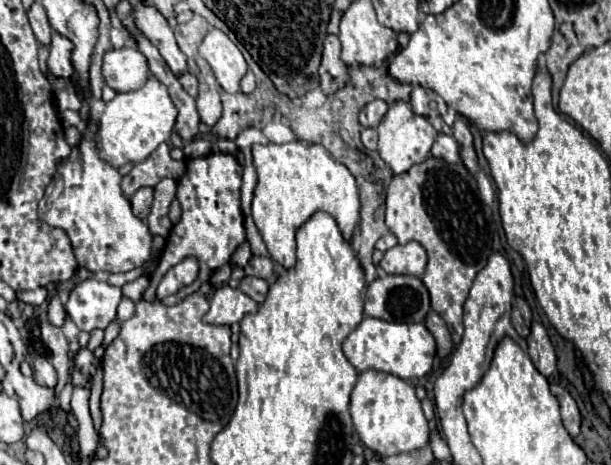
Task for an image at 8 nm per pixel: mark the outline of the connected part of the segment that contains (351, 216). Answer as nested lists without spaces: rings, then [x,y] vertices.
[[[290,141],[284,145],[274,145],[274,143],[254,145],[252,155],[254,155],[256,175],[258,175],[258,183],[256,183],[254,199],[252,199],[252,217],[254,217],[254,223],[268,247],[270,257],[278,265],[282,265],[284,269],[292,269],[296,265],[296,231],[316,211],[326,211],[328,215],[332,215],[346,241],[350,241],[354,237],[354,231],[360,225],[360,207],[362,207],[356,179],[342,163],[334,161],[322,145],[304,145],[302,141]]]

